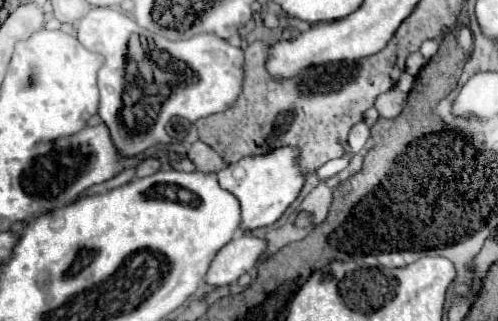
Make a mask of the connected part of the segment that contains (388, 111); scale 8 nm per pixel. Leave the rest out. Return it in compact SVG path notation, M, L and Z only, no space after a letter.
M393 87L375 99L375 109L379 111L381 117L397 117L403 109L405 99L407 99L407 93Z

